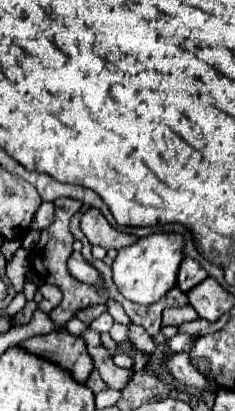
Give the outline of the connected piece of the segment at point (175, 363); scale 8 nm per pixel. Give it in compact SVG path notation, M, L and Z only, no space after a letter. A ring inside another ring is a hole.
M175 354L173 358L169 358L167 366L169 366L171 374L173 374L179 382L189 384L189 386L197 386L197 388L209 388L209 382L191 366L187 354Z

